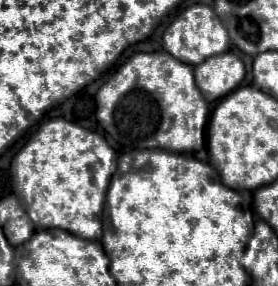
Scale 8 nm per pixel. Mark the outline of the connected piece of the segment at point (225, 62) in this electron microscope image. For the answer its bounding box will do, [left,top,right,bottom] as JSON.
[194,52,244,102]

